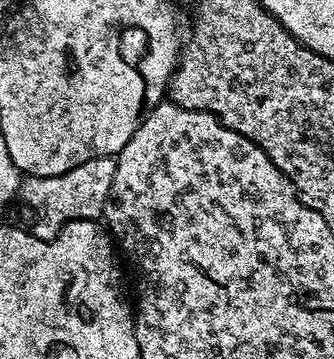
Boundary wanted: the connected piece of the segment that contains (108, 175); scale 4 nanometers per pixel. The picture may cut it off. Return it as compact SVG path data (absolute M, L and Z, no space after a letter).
M93 156L65 172L26 175L26 180L21 184L21 200L33 215L33 235L44 240L54 240L68 220L96 217L109 202L109 191L115 182L116 169L114 157Z

